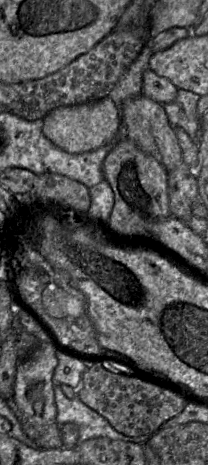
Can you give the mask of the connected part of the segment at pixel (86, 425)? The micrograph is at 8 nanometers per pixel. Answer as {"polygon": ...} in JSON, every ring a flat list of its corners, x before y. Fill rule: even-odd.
{"polygon":[[54,385,54,399,57,408,56,423,74,423,79,428,78,444,91,438,107,437,145,445,151,436,130,437,115,430,112,425,99,413,85,405,78,397,69,399,60,388]]}

